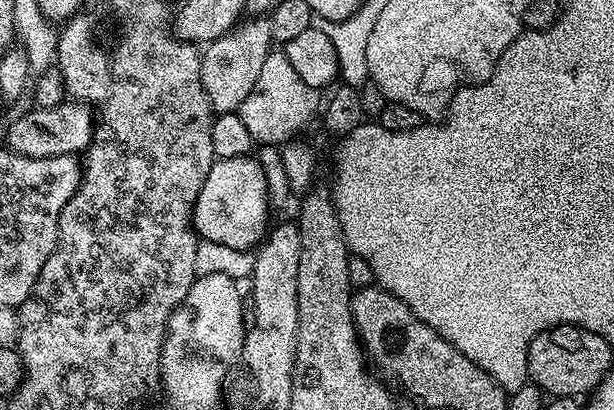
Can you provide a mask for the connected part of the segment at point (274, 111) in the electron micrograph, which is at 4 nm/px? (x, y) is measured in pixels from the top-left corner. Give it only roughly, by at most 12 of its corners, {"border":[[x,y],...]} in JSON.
{"border":[[271,50],[237,113],[255,144],[282,145],[319,92]]}

